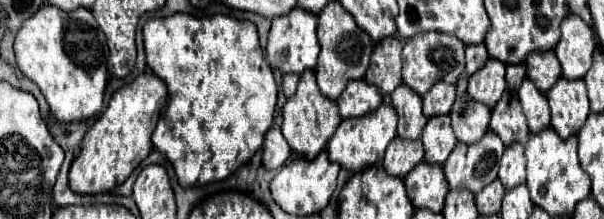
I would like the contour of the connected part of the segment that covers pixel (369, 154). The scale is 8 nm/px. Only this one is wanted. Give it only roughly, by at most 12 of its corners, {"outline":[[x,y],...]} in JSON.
{"outline":[[382,102],[346,118],[328,156],[350,172],[380,164],[396,136],[396,110]]}

